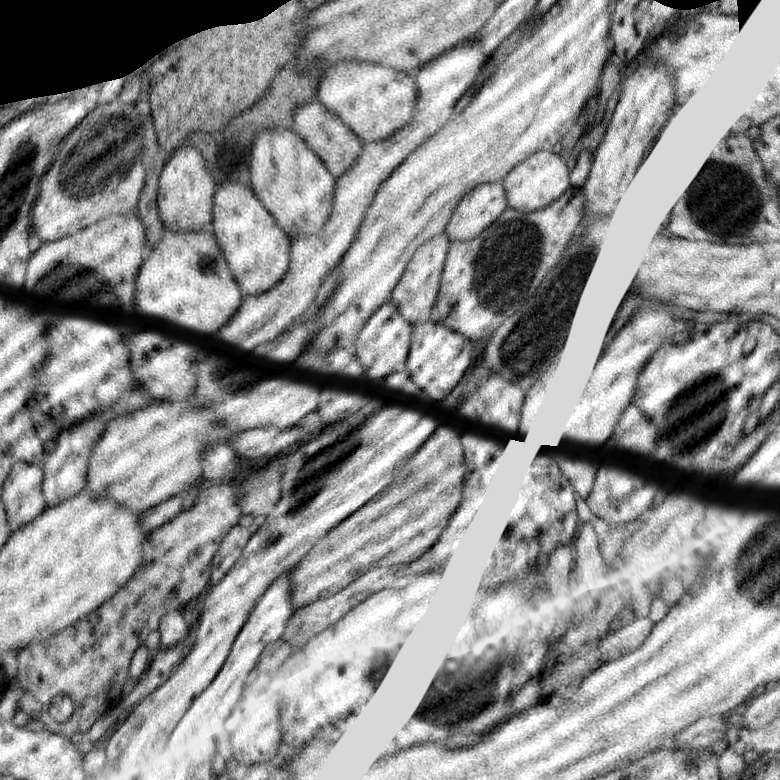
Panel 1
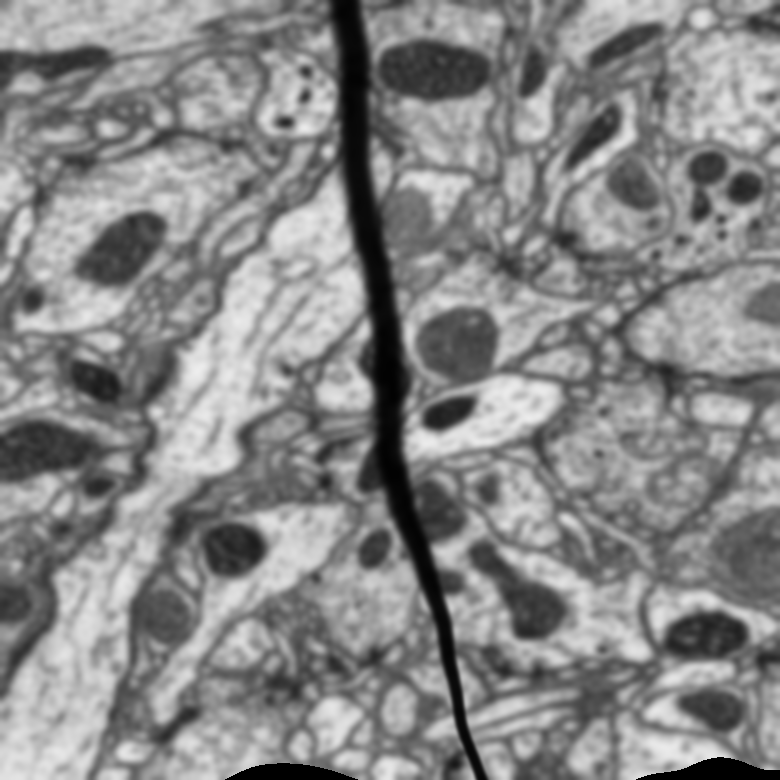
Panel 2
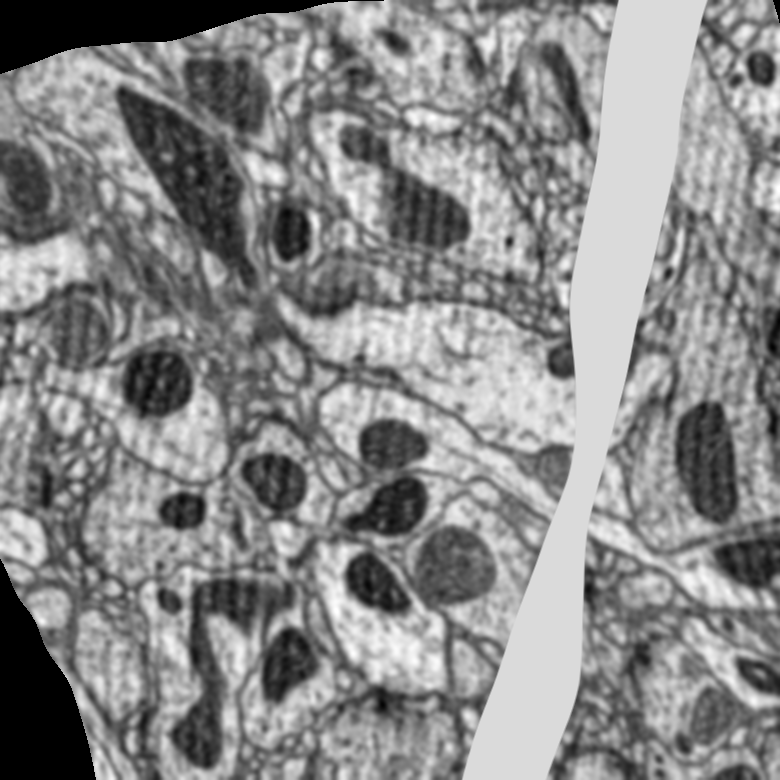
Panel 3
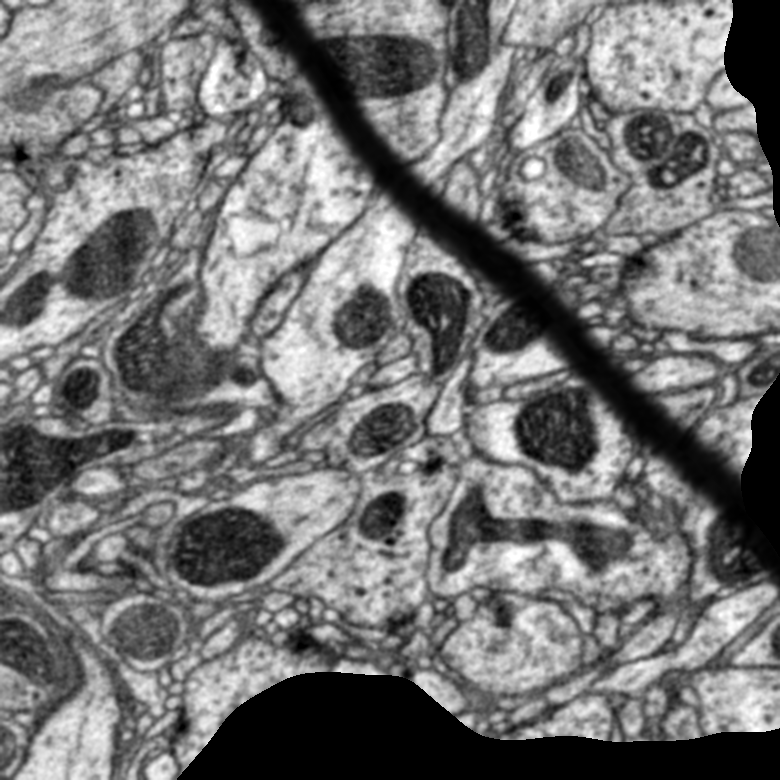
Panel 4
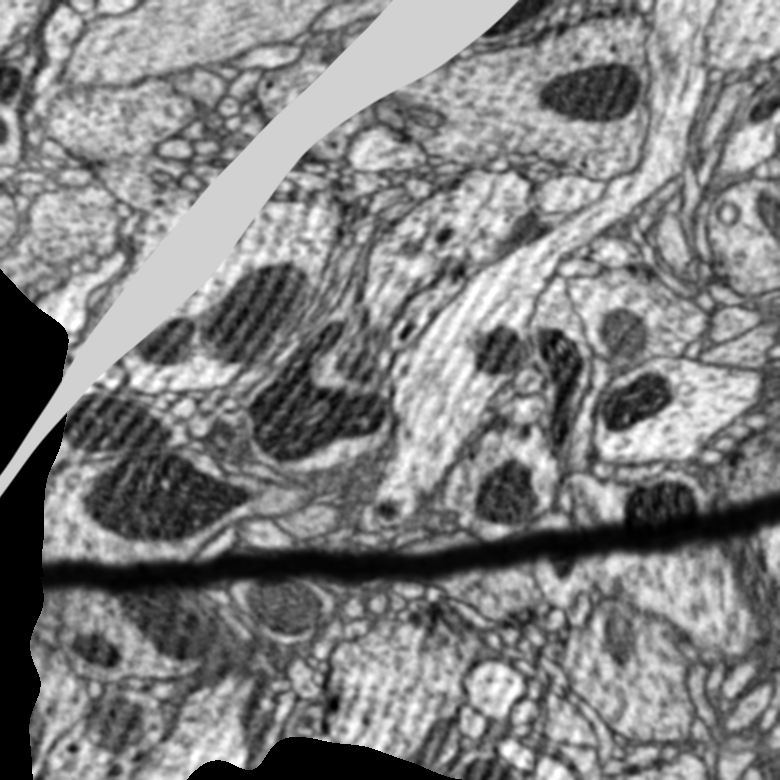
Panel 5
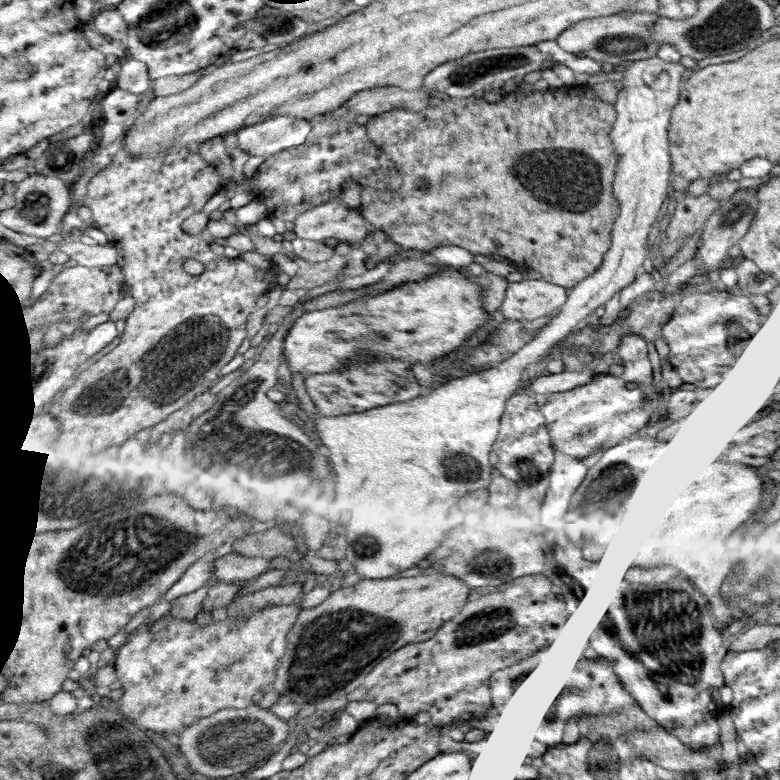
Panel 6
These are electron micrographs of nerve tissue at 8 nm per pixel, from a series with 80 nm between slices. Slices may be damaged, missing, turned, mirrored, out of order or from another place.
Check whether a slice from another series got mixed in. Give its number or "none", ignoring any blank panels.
1

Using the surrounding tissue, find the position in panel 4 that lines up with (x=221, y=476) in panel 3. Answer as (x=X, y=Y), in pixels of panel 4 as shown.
(x=353, y=483)

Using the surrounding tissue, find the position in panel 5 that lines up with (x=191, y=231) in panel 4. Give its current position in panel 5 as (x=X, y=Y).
(x=342, y=274)

